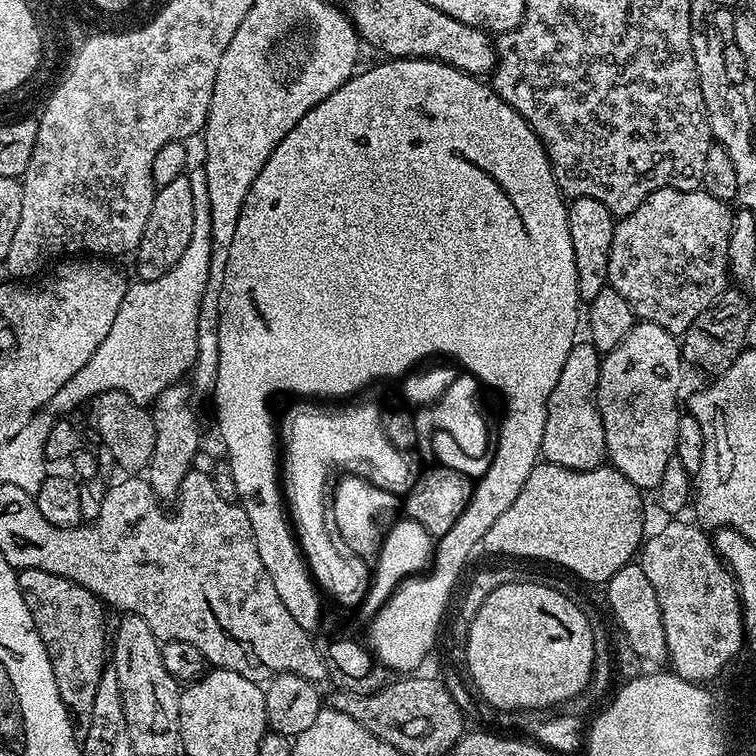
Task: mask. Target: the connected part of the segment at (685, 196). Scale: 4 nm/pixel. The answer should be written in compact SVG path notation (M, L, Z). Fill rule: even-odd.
M660 188L654 194L647 196L642 202L642 206L638 206L638 210L634 210L630 215L619 217L616 220L614 242L610 242L608 283L611 288L618 290L618 294L622 294L622 298L626 298L626 302L630 302L630 310L637 318L654 322L654 326L662 326L662 330L666 330L671 336L680 338L683 337L687 328L692 325L694 318L698 318L698 314L706 311L723 292L729 291L730 284L728 284L728 280L730 281L730 269L728 267L728 247L730 246L734 212L728 208L731 207L725 201L714 198L703 190L683 192L677 188Z

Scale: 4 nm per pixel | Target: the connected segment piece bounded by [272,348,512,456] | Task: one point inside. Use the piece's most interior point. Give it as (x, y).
(405, 401)

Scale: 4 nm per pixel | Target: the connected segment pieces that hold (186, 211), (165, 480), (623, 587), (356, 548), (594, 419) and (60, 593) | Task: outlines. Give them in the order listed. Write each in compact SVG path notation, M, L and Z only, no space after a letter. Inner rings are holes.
M187 175L174 178L174 182L157 188L154 207L150 209L150 218L146 230L142 230L140 244L136 247L136 276L142 280L162 278L182 258L186 246L190 246L190 237L194 235L194 194L190 190Z
M177 382L158 393L150 405L154 422L154 454L146 469L146 479L162 502L175 501L176 495L180 493L182 478L193 471L196 452L202 448L200 424L196 421L192 404L194 405L194 400L190 395L189 385Z
M639 562L622 566L618 574L606 581L608 588L608 604L612 607L612 616L618 627L624 631L624 640L628 648L636 656L641 656L648 666L660 666L667 661L666 630L662 626L662 610L658 606L658 598L654 594L654 586L650 586L650 578L646 578L646 570L642 570Z
M343 475L337 481L335 488L333 489L330 498L330 518L332 521L333 529L339 538L339 541L347 548L347 551L354 555L357 559L360 559L363 563L373 563L383 546L385 537L389 534L389 531L398 520L400 512L400 500L399 497L386 490L382 490L381 487L374 483L370 483L363 476L350 476Z
M578 342L566 354L562 374L558 374L554 390L550 390L546 430L542 430L540 454L547 463L579 472L589 472L605 463L606 430L595 402L601 359L602 354L590 342Z
M19 569L18 586L34 618L39 637L46 646L59 697L73 717L75 736L83 740L90 722L94 693L108 660L108 630L104 628L105 607L90 590L71 584L61 576L46 574L46 570Z

